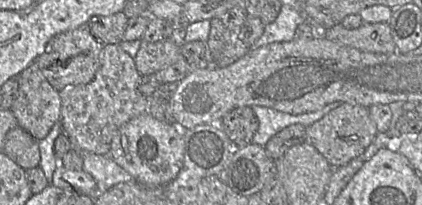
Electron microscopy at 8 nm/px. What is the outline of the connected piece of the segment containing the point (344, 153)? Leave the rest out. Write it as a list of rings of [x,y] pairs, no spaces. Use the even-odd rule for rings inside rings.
[[[349,103],[341,104],[306,128],[306,140],[333,168],[341,167],[360,156],[374,141],[378,133],[369,108]]]

